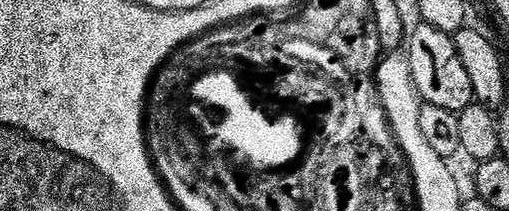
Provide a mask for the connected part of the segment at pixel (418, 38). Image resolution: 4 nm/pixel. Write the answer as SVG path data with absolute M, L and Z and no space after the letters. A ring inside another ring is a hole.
M422 23L416 25L415 30L413 28L410 30L409 40L405 45L405 50L407 49L405 63L411 68L415 90L418 91L420 98L428 105L445 107L445 111L450 113L462 113L463 110L473 104L475 96L473 95L473 83L469 83L469 75L465 72L465 63L461 63L461 59L457 55L454 36L445 31L437 31L437 27L432 25L424 25Z

